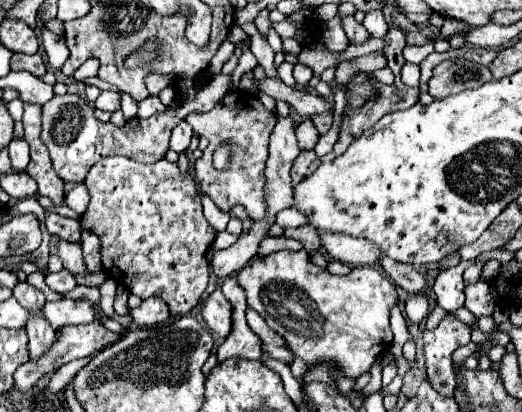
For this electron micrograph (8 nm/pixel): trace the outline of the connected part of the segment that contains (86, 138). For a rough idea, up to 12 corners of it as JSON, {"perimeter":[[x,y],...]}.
{"perimeter":[[214,76],[194,100],[122,128],[78,94],[42,106],[42,140],[64,182],[102,158],[156,162],[172,128],[228,92]]}

